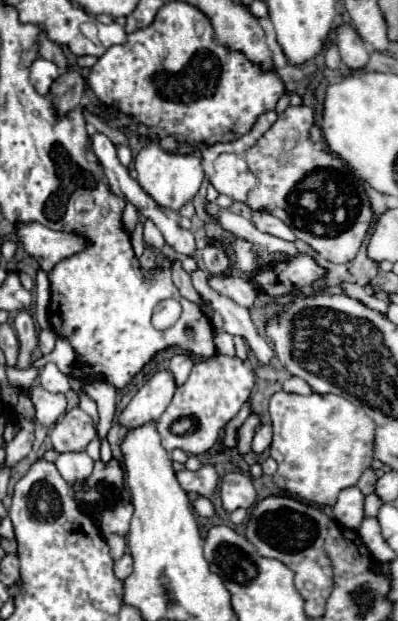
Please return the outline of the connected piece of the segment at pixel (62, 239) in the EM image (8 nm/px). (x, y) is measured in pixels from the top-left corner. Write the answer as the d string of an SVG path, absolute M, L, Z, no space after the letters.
M39 222L17 224L17 236L23 244L25 252L31 254L43 272L51 272L61 260L83 252L89 246L85 236L77 236L77 232L55 232L45 228Z

